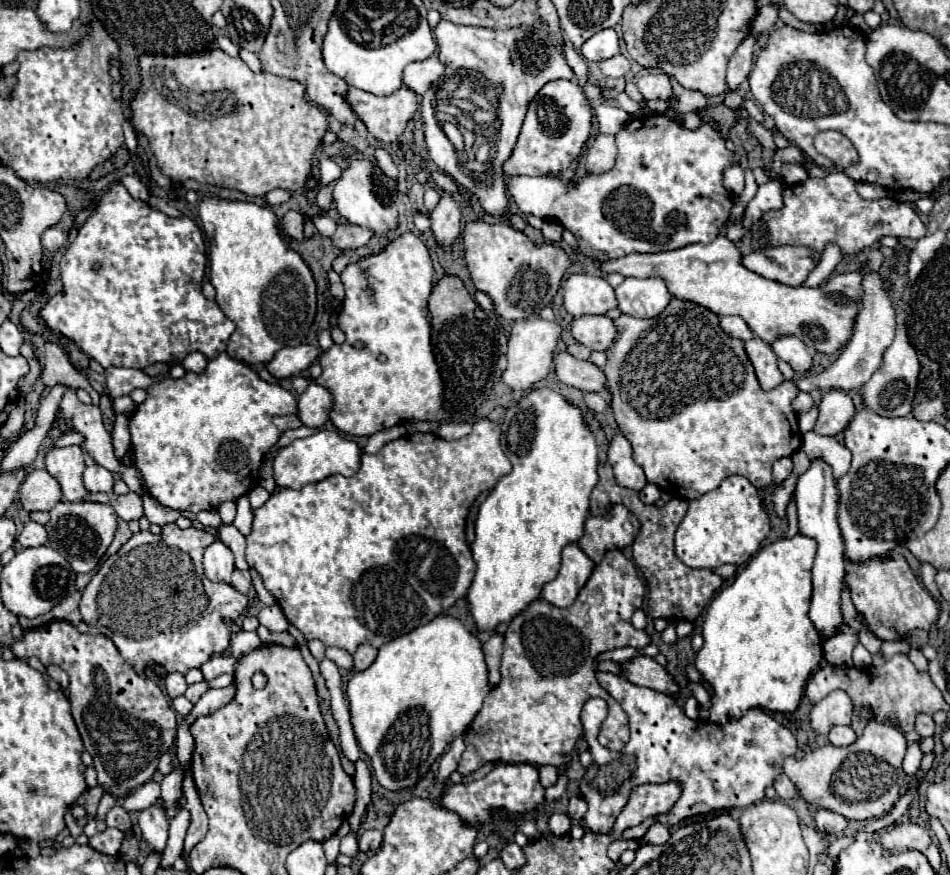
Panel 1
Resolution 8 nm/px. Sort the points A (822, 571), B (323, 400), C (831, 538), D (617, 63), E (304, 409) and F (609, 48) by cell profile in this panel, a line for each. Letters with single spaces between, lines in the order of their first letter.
A C
B E
D
F

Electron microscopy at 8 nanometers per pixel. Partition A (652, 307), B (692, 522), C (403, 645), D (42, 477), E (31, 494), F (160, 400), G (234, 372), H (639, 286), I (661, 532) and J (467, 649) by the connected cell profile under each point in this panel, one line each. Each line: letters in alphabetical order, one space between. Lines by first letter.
A H
B
C J
D E
F G
I

